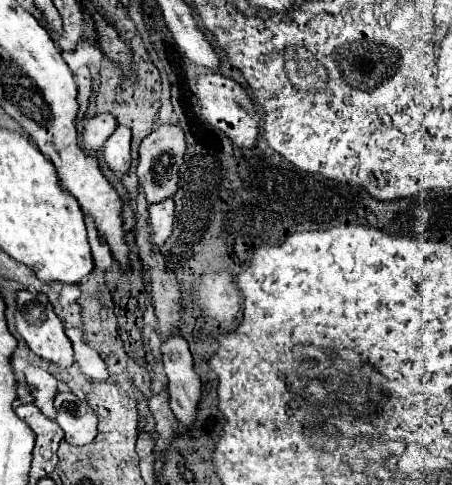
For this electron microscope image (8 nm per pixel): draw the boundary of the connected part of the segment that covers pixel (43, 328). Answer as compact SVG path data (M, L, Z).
M20 291L18 297L18 311L16 311L16 329L18 333L24 337L24 341L28 343L28 347L42 359L56 363L58 367L70 367L74 363L72 359L72 343L64 333L64 325L58 319L58 315L54 313L52 303L48 301L46 295L42 293L32 293L32 291Z

